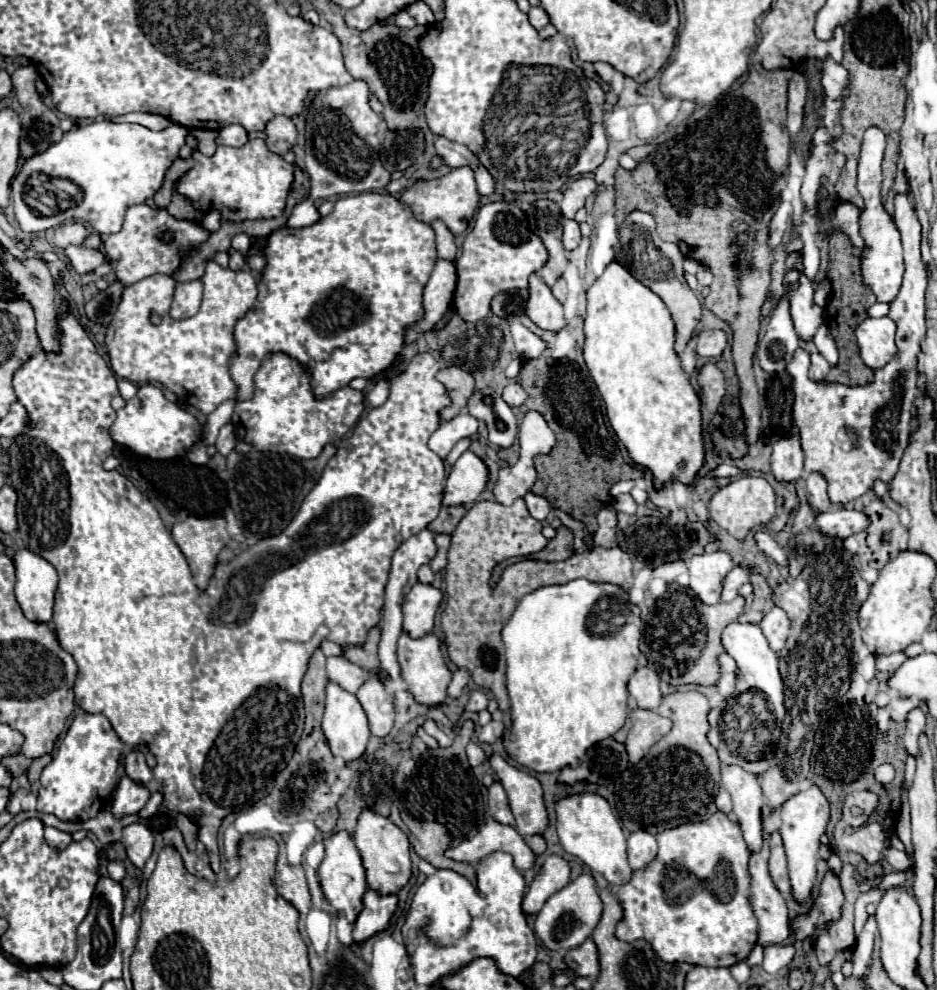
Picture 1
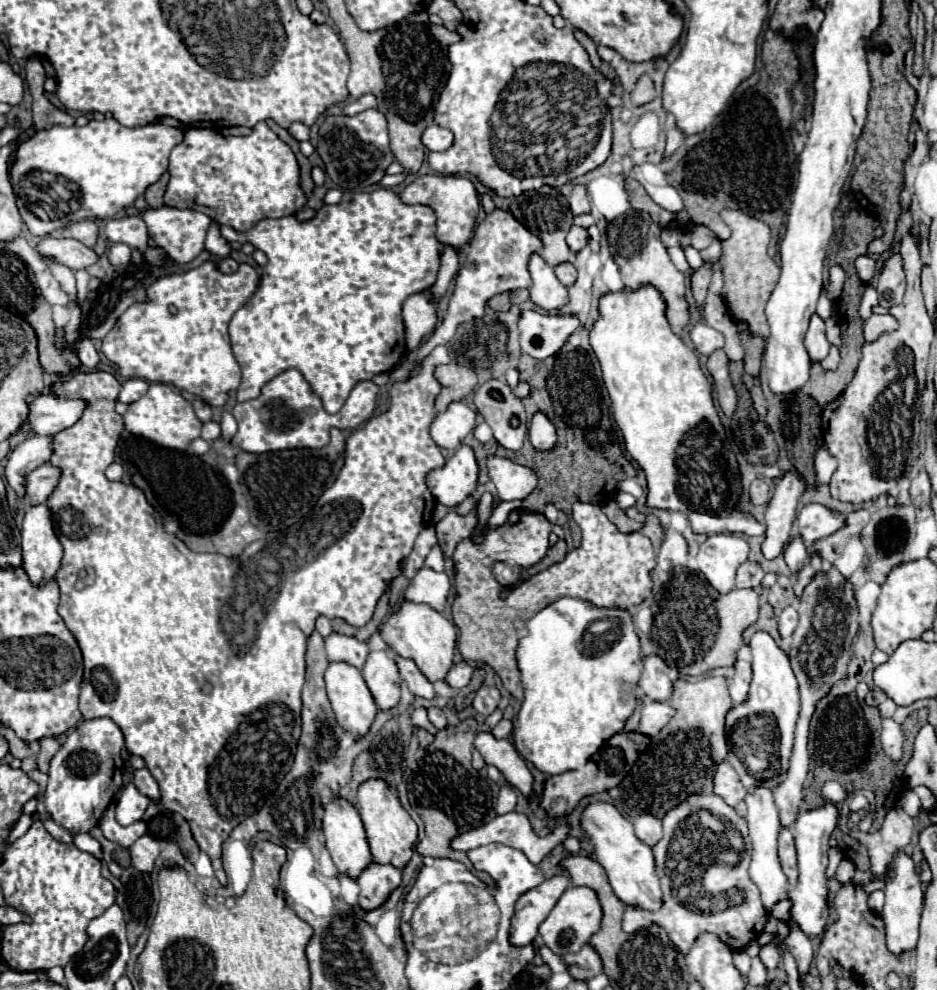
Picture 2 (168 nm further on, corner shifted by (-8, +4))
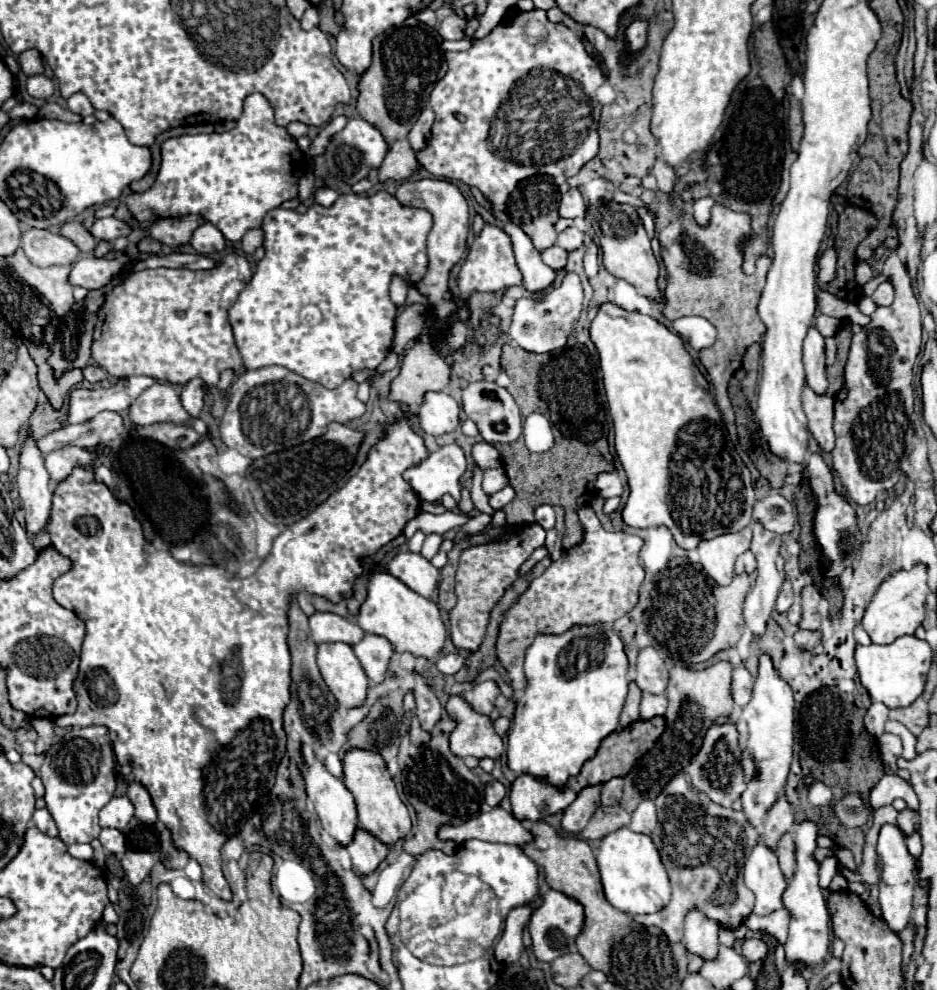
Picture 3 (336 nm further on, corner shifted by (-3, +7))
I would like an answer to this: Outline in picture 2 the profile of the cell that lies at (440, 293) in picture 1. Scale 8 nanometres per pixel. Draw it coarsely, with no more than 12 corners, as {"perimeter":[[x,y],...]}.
{"perimeter":[[420,291],[402,307],[406,347],[418,349],[438,323],[432,291]]}

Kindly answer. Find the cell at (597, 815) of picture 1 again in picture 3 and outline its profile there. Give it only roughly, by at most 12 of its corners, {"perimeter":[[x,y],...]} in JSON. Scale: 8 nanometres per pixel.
{"perimeter":[[607,834],[605,896],[631,916],[659,912],[669,876],[651,836]]}

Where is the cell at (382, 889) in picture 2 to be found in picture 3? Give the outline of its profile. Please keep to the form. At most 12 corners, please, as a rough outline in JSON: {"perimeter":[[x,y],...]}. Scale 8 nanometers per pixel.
{"perimeter":[[357,826],[347,844],[353,868],[371,874],[389,852],[379,838]]}

